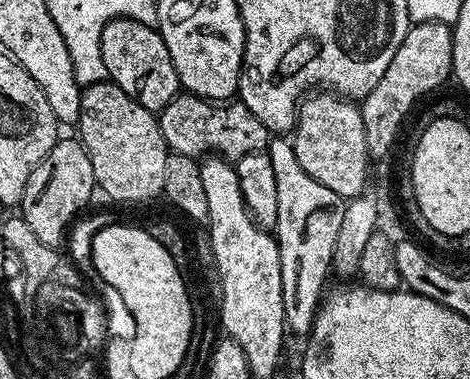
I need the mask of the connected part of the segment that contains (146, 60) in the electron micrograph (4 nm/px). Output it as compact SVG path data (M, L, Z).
M131 19L111 20L101 32L101 57L110 83L125 90L125 94L145 106L145 110L158 114L165 106L169 106L174 96L180 95L177 70L173 70L173 58L169 58L169 50L154 27Z

